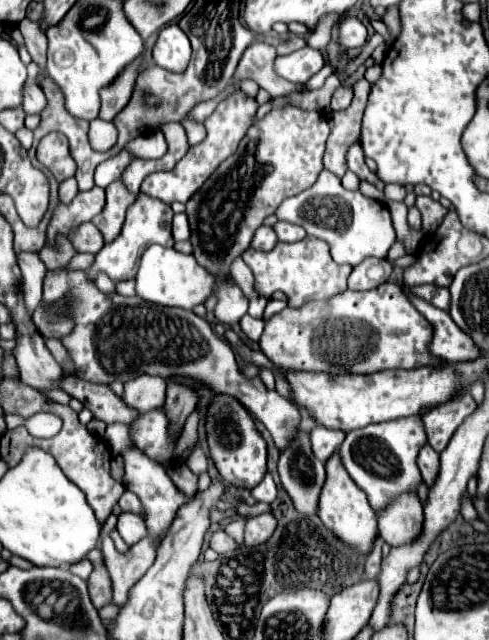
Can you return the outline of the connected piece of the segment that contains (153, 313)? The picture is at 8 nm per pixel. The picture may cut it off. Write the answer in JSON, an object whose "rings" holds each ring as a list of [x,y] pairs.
{"rings":[[[49,270],[43,284],[43,300],[53,302],[63,296],[71,298],[71,318],[75,320],[75,330],[63,344],[83,380],[111,384],[113,380],[127,382],[139,374],[163,378],[189,376],[205,382],[217,392],[235,396],[265,424],[279,450],[295,436],[293,432],[297,432],[301,422],[297,408],[275,390],[267,390],[259,378],[245,378],[239,370],[235,350],[211,330],[205,318],[199,318],[191,310],[163,308],[139,296],[107,296],[87,280],[83,270]]]}

